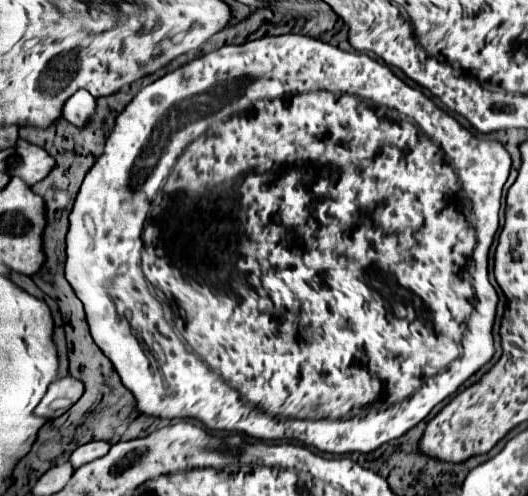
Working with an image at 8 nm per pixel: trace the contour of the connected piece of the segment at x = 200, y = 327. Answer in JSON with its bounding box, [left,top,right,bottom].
[65,34,511,454]

